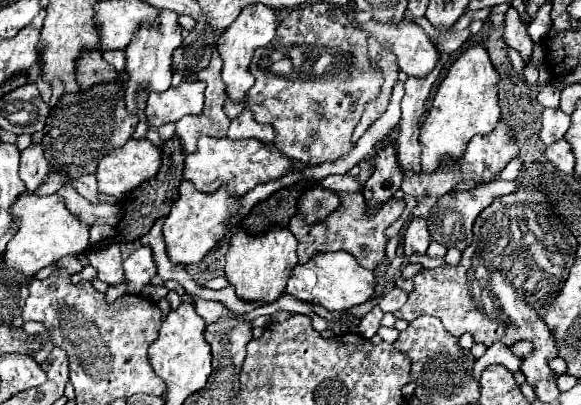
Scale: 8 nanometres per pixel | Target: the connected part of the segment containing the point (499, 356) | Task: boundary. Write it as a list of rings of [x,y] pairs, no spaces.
[[[498,342],[487,348],[484,355],[475,361],[472,370],[473,378],[480,379],[482,371],[492,364],[504,365],[513,373],[521,372],[521,359],[515,356],[506,345]]]

